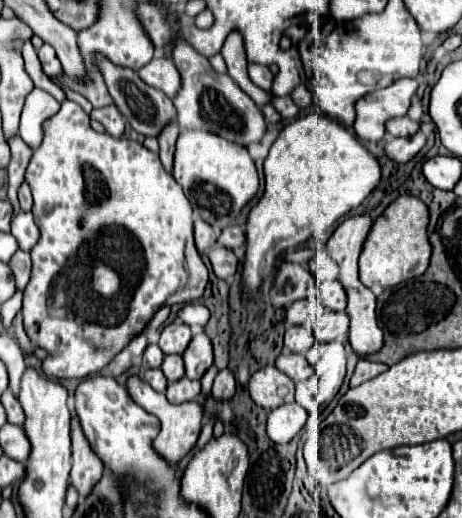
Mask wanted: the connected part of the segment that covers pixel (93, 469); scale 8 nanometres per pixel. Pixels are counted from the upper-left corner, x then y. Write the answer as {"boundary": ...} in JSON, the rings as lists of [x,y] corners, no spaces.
{"boundary":[[[80,427],[72,429],[72,471],[70,471],[70,485],[78,491],[80,497],[90,493],[90,487],[98,483],[102,477],[104,465],[90,449],[84,433]]]}

